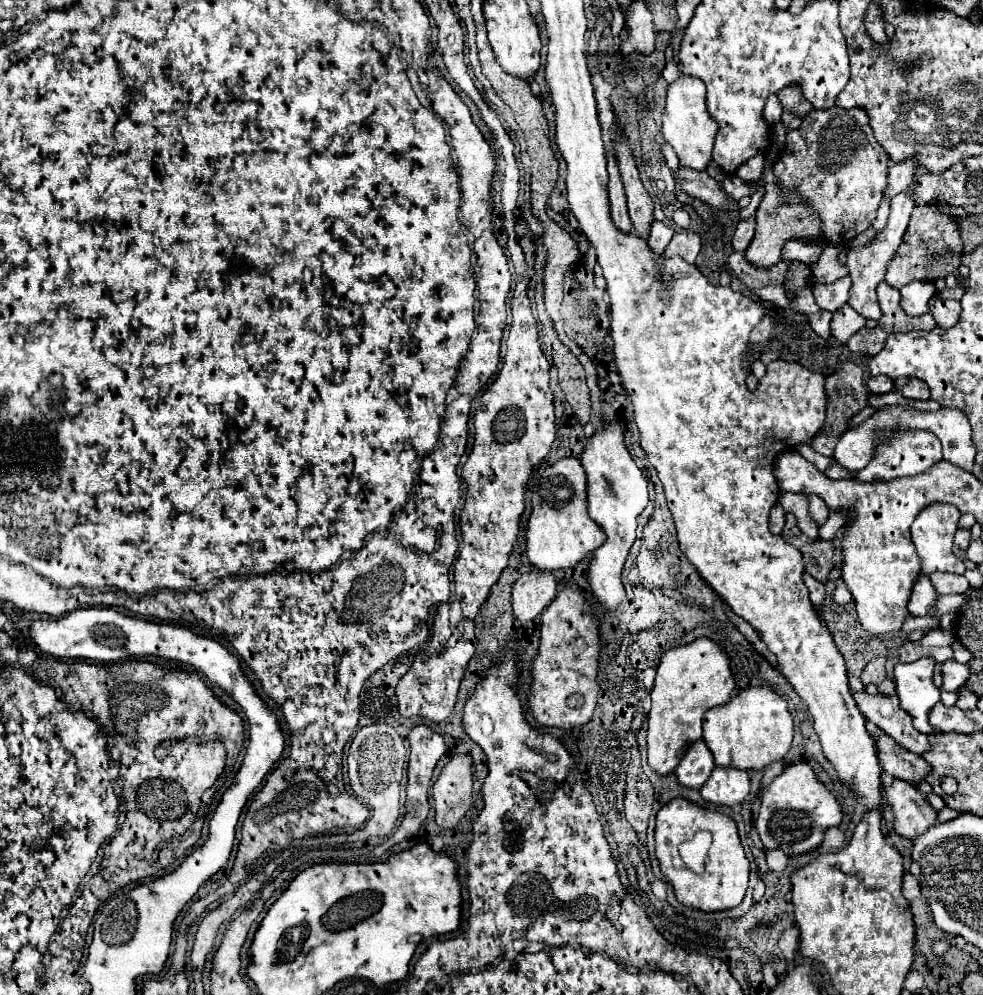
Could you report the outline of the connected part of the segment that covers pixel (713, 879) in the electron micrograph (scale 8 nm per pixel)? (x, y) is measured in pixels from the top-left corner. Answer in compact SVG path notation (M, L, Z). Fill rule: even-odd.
M675 798L667 802L659 812L657 812L657 826L655 826L655 856L659 860L661 872L665 880L673 886L675 898L679 904L701 910L701 912L723 912L739 906L745 898L747 892L747 882L749 882L749 860L745 858L741 840L737 836L737 826L735 822L713 810L703 810L683 798ZM697 830L709 830L713 834L713 840L719 844L719 862L705 862L705 870L701 874L691 872L677 848L681 842L691 840Z

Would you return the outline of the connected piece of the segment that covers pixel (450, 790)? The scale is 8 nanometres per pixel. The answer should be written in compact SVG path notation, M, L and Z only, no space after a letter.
M470 754L453 756L433 784L435 822L439 828L453 828L471 808L472 764Z

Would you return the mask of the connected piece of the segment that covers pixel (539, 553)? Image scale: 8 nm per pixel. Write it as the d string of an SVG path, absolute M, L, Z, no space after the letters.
M561 458L547 466L533 486L531 516L527 520L527 556L539 570L571 568L585 556L593 554L605 542L603 528L587 514L585 470L579 458Z

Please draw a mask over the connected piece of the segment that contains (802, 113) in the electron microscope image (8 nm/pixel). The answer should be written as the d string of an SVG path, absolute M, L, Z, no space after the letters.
M795 86L777 92L777 98L779 98L783 110L789 110L789 112L793 112L799 118L805 118L813 110L813 106L803 98L803 94Z

